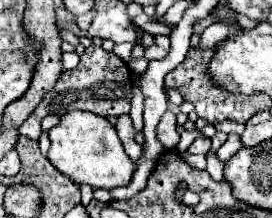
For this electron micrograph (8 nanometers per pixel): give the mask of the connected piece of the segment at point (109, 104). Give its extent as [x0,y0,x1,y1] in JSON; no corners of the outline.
[18,45,132,141]

